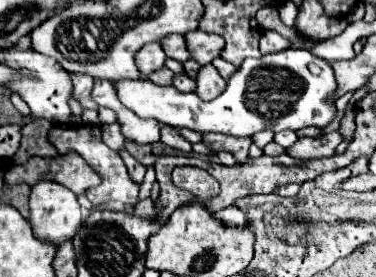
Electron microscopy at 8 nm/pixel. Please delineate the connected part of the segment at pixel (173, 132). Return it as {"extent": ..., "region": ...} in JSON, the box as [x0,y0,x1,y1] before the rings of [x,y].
{"extent":[160,124,192,154],"region":[[[164,124],[160,126],[160,140],[162,140],[164,144],[176,148],[176,150],[182,150],[184,154],[190,154],[190,152],[192,152],[192,144],[190,144],[188,140],[184,140],[184,138],[178,134],[178,130],[172,128],[172,126],[164,126]]]}

